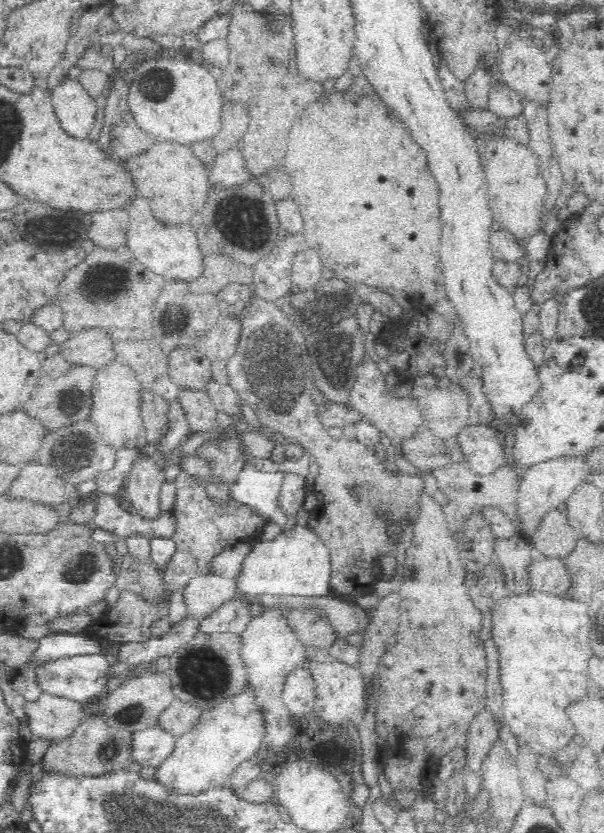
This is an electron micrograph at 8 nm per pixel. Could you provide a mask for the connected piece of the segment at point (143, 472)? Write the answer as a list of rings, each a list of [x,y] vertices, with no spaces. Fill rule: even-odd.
[[[141,457],[133,463],[132,470],[129,477],[124,482],[126,494],[128,494],[128,502],[134,508],[134,515],[140,517],[140,520],[155,521],[160,518],[163,513],[160,507],[160,487],[165,482],[164,470],[160,469],[158,465],[152,462],[150,457]]]

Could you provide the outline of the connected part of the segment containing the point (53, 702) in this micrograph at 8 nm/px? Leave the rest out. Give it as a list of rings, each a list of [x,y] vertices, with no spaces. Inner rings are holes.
[[[43,694],[36,702],[23,706],[34,738],[64,738],[81,724],[86,711],[81,703]]]

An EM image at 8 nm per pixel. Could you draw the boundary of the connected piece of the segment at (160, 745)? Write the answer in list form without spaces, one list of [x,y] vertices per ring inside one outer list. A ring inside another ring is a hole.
[[[148,728],[135,734],[132,754],[139,765],[159,767],[174,752],[174,736],[164,728]]]

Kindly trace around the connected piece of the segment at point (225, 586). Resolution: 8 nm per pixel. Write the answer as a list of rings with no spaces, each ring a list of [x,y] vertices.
[[[196,576],[182,590],[189,616],[203,618],[239,594],[237,582],[224,576]]]

